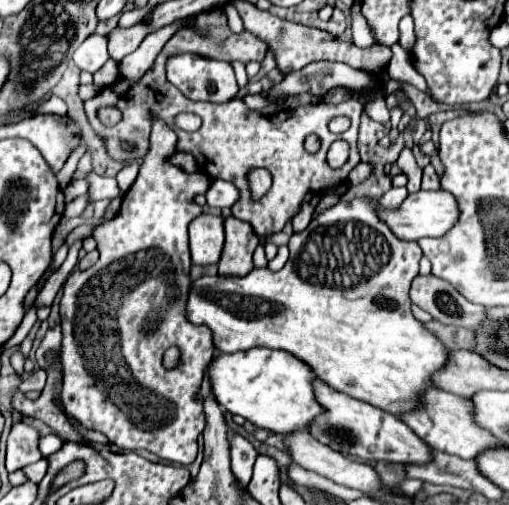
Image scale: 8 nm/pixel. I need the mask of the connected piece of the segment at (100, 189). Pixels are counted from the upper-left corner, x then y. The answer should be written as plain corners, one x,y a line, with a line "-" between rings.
89,172
85,178
89,182
89,190
87,190
89,204
93,204
97,200
103,200
103,198
111,200
111,198
121,198
123,196
123,190
117,188
115,178
103,178
103,176
97,176
95,172

